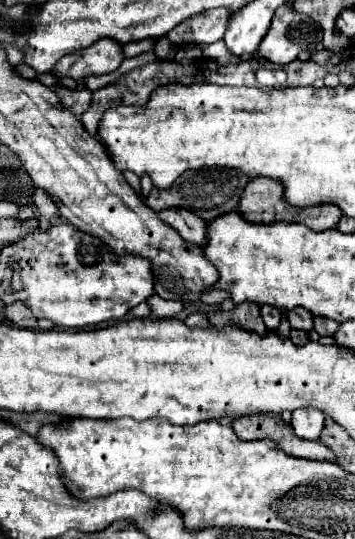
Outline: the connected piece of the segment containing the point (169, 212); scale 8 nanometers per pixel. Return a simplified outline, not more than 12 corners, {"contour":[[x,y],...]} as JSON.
{"contour":[[166,209],[158,217],[182,239],[206,245],[206,223],[186,209]]}

